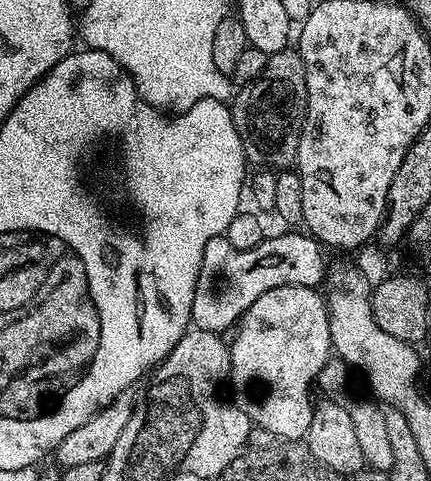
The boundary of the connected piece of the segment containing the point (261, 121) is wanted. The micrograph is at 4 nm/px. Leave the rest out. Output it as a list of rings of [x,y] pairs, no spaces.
[[[285,48],[276,54],[268,55],[268,63],[262,69],[261,74],[235,95],[230,109],[234,120],[234,128],[238,128],[238,136],[242,140],[245,159],[251,165],[253,162],[256,168],[267,168],[275,172],[289,169],[296,161],[298,140],[304,127],[304,117],[308,111],[306,68],[299,49]]]

